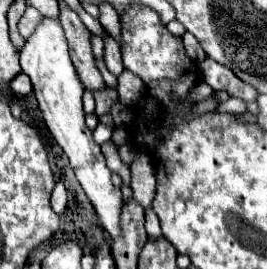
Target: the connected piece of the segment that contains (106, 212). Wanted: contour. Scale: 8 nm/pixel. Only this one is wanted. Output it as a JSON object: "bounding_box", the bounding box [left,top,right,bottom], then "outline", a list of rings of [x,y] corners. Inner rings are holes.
{"bounding_box":[21,18,123,238],"outline":[[[45,18],[37,26],[37,30],[29,36],[29,40],[25,42],[25,46],[21,50],[21,68],[31,78],[33,92],[37,96],[45,124],[47,124],[51,136],[57,140],[57,144],[69,156],[75,176],[81,182],[87,198],[91,200],[101,226],[109,232],[111,238],[119,238],[121,236],[121,208],[123,208],[121,188],[117,188],[113,184],[113,180],[111,180],[113,172],[105,164],[101,146],[93,140],[93,132],[85,126],[83,102],[81,102],[85,88],[71,64],[67,40],[65,40],[65,34],[63,34],[63,28],[59,22]]]}

